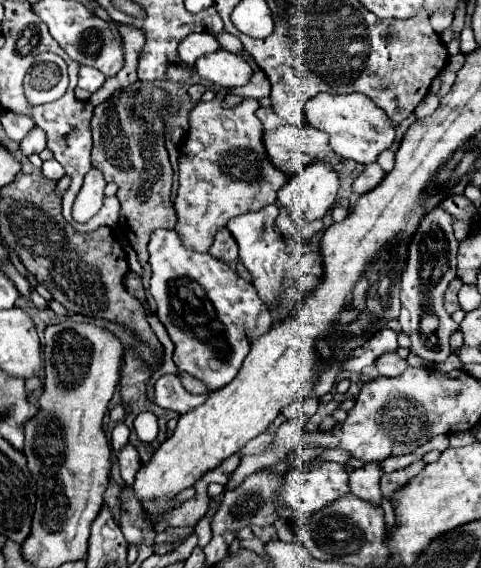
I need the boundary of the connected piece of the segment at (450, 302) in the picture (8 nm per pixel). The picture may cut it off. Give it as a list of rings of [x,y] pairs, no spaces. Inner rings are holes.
[[[456,277],[456,279],[448,285],[448,289],[446,289],[446,293],[444,293],[444,309],[446,309],[448,313],[454,313],[454,311],[460,309],[458,299],[456,299],[460,287],[462,287],[462,281],[458,281],[458,277]]]

